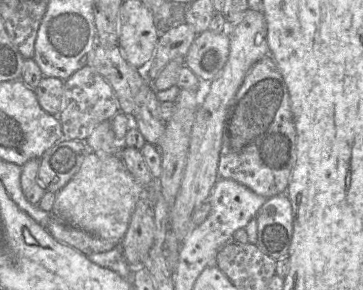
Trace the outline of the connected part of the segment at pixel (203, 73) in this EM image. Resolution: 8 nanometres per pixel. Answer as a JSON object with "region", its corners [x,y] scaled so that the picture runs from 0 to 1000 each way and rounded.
{"region":[[[576,100],[545,117],[510,197],[510,224],[554,283],[581,283],[612,248],[634,176],[634,134],[625,110],[590,114]]]}

